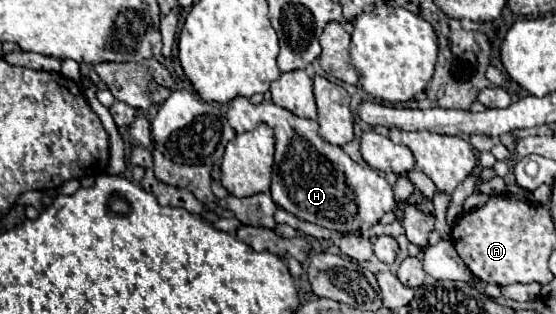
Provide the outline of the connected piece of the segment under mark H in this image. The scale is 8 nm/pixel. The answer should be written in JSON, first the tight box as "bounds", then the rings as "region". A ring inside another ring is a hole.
{"bounds":[227,97,393,231],"region":[[[237,97],[229,103],[227,121],[237,133],[253,131],[259,123],[267,123],[275,129],[275,165],[271,195],[275,205],[283,207],[297,219],[327,229],[351,231],[369,229],[377,225],[385,213],[393,211],[393,187],[375,169],[361,167],[341,147],[321,139],[317,121],[301,119],[271,101],[253,105],[245,97]]]}

